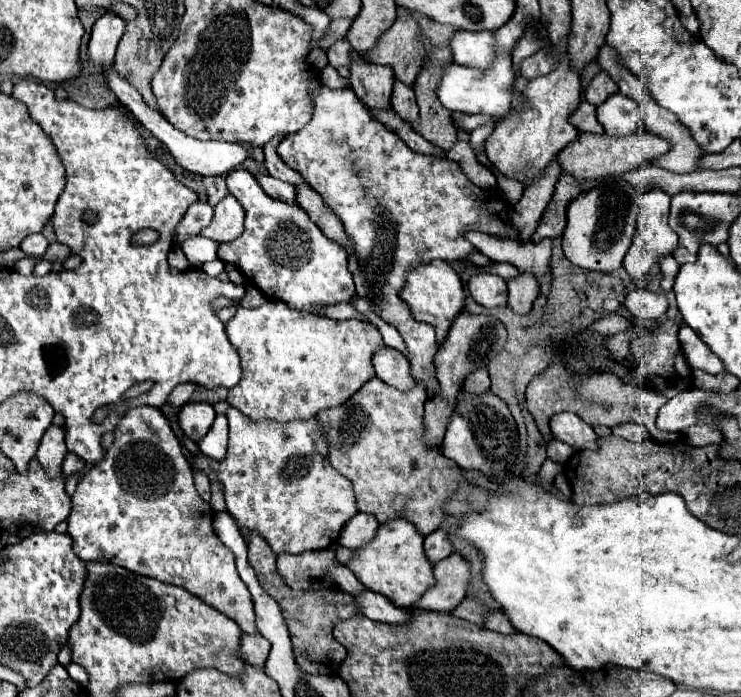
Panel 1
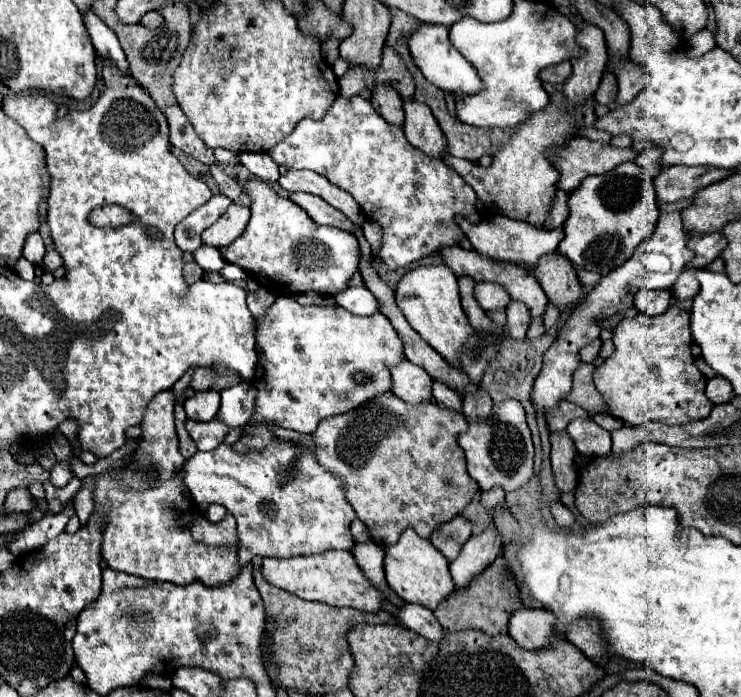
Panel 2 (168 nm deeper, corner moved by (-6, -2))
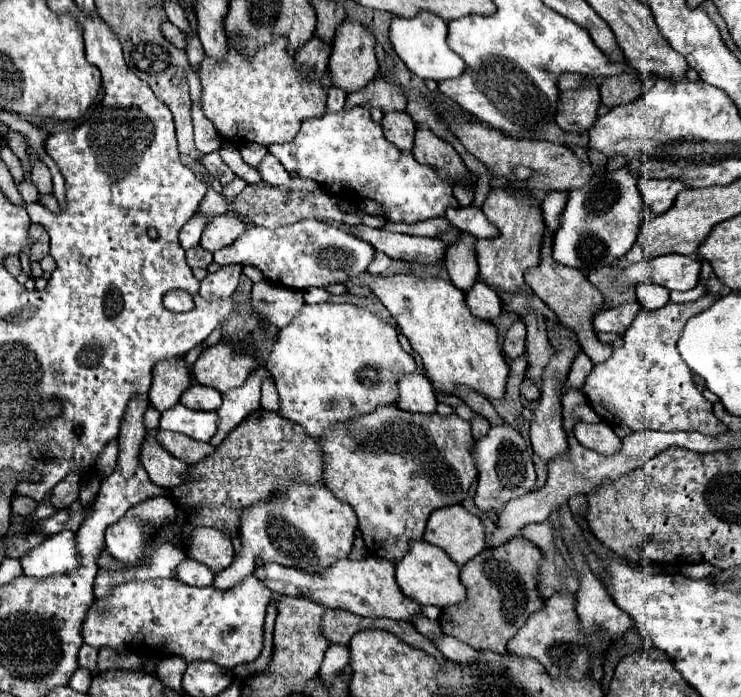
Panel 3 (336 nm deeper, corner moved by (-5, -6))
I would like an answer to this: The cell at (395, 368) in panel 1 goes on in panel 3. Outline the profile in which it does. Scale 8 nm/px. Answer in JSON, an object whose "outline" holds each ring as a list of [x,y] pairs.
{"outline":[[[407,374],[399,380],[399,400],[397,406],[407,412],[429,414],[435,412],[437,400],[431,382],[423,374]]]}

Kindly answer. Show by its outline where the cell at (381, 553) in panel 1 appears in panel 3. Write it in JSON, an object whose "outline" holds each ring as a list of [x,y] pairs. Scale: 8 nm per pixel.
{"outline":[[[411,540],[407,554],[395,566],[395,580],[401,592],[419,602],[419,606],[451,606],[465,600],[465,588],[459,580],[459,566],[437,546],[425,540]]]}

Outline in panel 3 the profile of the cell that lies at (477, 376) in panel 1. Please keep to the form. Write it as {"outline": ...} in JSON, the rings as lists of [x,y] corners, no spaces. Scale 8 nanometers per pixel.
{"outline":[[[475,414],[469,422],[471,422],[471,428],[473,428],[473,438],[475,438],[475,440],[481,438],[481,436],[485,436],[485,434],[489,432],[489,428],[491,428],[489,420],[483,418],[483,416],[479,416],[479,414]]]}

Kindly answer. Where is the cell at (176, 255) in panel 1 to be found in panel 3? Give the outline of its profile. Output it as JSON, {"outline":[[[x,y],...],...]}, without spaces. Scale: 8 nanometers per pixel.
{"outline":[[[201,246],[187,250],[187,264],[191,268],[207,268],[213,262],[213,254],[203,250]]]}

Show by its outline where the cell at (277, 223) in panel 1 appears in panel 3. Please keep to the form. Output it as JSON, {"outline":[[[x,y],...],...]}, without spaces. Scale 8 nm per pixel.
{"outline":[[[299,220],[295,224],[279,226],[275,230],[263,226],[249,226],[231,246],[213,254],[219,266],[241,264],[255,266],[263,272],[265,280],[291,290],[327,288],[337,282],[347,282],[367,270],[373,260],[375,248],[353,234],[319,220]]]}

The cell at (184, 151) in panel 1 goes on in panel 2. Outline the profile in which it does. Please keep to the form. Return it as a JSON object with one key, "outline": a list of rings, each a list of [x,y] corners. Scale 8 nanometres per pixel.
{"outline":[[[92,10],[84,12],[84,24],[88,28],[90,40],[96,48],[96,52],[100,52],[102,56],[106,56],[108,60],[112,60],[120,70],[124,70],[124,74],[128,74],[128,62],[124,56],[124,50],[118,44],[118,38],[114,34],[114,30],[110,30]]]}

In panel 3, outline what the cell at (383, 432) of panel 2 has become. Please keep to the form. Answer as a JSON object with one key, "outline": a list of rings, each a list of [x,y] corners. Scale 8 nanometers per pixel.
{"outline":[[[395,404],[377,408],[375,412],[355,416],[347,422],[327,426],[317,438],[323,452],[323,484],[343,502],[347,502],[357,518],[365,546],[371,556],[385,560],[399,560],[407,552],[409,540],[421,540],[427,518],[431,512],[461,504],[467,496],[471,482],[477,478],[475,462],[471,456],[473,448],[471,426],[459,416],[435,414],[411,414]]]}

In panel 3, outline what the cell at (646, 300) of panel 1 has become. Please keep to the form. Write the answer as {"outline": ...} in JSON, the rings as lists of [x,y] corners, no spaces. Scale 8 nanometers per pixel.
{"outline":[[[647,282],[639,284],[637,296],[639,296],[639,304],[647,310],[659,310],[665,304],[669,304],[669,290],[659,284],[647,284]]]}

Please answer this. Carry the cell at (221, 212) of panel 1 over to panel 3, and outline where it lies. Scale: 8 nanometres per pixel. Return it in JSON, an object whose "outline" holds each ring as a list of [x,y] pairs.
{"outline":[[[233,214],[213,218],[201,234],[201,246],[209,252],[221,250],[221,248],[229,246],[235,238],[239,238],[239,234],[243,230],[245,230],[245,224]]]}

